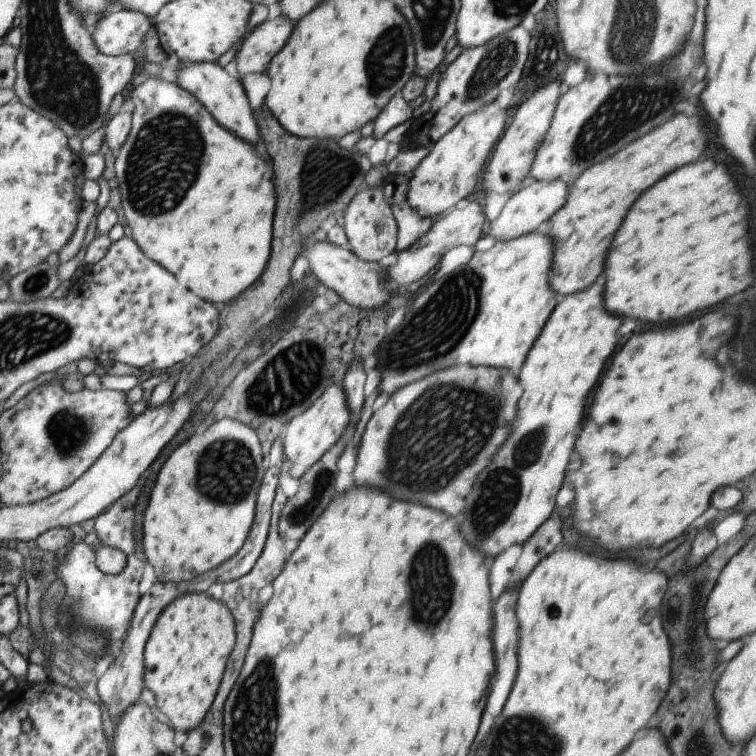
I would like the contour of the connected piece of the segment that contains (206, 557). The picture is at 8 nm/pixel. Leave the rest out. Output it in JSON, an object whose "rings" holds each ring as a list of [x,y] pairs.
{"rings":[[[235,418],[215,421],[203,434],[193,436],[173,451],[158,474],[144,511],[144,550],[159,580],[193,580],[242,551],[258,512],[257,494],[267,468],[263,457],[257,432]]]}

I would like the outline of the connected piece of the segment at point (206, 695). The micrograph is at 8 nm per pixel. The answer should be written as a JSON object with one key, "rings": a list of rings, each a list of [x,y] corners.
{"rings":[[[189,592],[163,610],[147,642],[144,679],[146,687],[155,692],[157,711],[174,730],[188,735],[203,724],[235,644],[237,624],[229,606],[221,599]]]}

